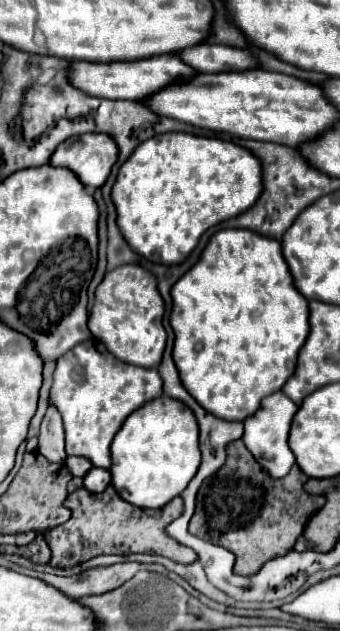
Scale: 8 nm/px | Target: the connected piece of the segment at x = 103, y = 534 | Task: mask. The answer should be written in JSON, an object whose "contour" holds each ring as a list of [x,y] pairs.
{"contour":[[[108,486],[102,494],[92,494],[86,488],[78,488],[66,498],[66,506],[72,510],[72,518],[44,532],[44,538],[52,552],[50,564],[54,568],[72,568],[100,554],[132,554],[132,552],[160,554],[180,564],[192,564],[198,560],[198,554],[194,550],[178,544],[174,538],[166,534],[166,526],[184,512],[184,500],[180,496],[172,498],[164,508],[148,510],[132,506],[130,502],[122,500],[114,490],[114,486]]]}

